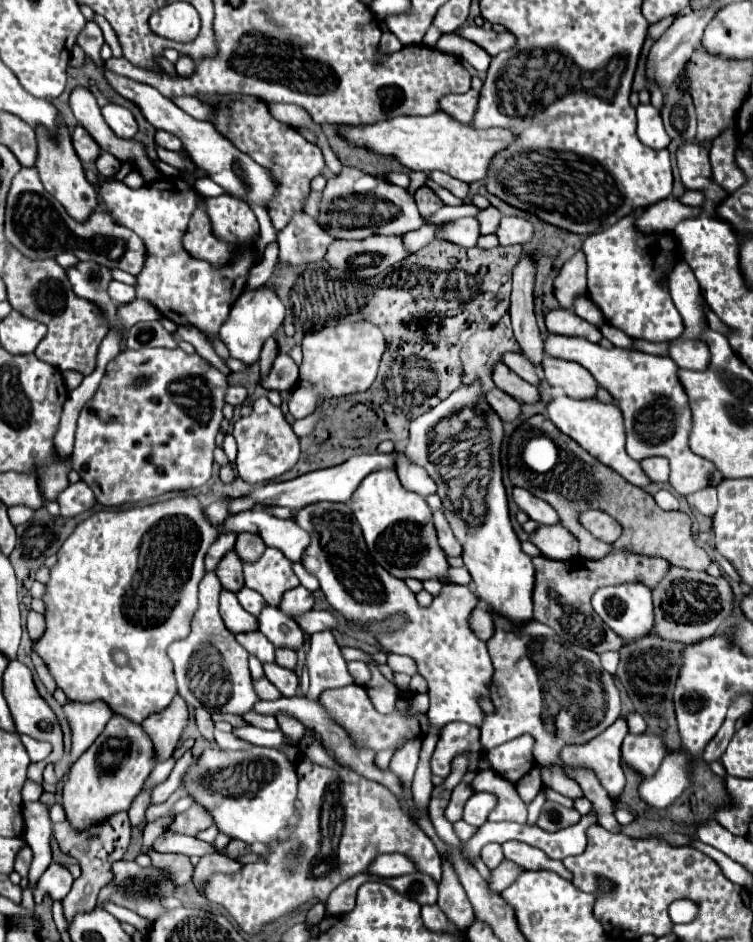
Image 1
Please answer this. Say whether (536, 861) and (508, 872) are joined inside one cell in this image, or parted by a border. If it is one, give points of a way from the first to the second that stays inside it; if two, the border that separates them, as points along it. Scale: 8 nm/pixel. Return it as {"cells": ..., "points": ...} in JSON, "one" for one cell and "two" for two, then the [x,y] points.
{"cells":"two","points":[[506,859],[508,859],[509,862],[514,862],[518,865],[521,865],[522,867],[524,867],[524,869],[527,870]]}

